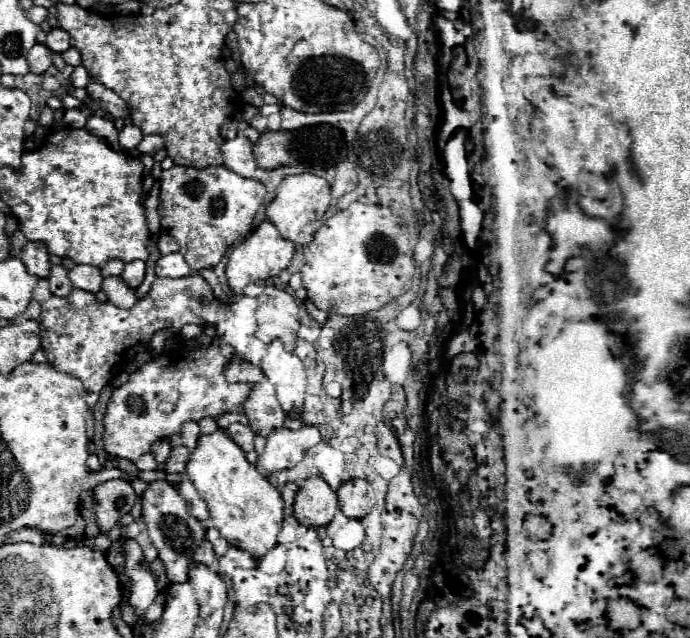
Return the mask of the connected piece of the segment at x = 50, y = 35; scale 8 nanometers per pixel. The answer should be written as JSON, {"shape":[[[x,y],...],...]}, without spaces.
{"shape":[[[51,28],[47,32],[47,40],[45,46],[51,48],[53,52],[65,52],[71,46],[71,38],[63,28]]]}

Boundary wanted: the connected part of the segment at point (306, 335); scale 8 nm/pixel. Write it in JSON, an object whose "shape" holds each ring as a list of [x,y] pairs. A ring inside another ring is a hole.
{"shape":[[[319,324],[320,328],[318,330],[313,330],[310,327],[301,326],[298,331],[298,340],[305,340],[307,344],[311,344],[314,349],[317,351],[317,340],[319,340],[319,336],[323,334],[323,326],[325,324]]]}

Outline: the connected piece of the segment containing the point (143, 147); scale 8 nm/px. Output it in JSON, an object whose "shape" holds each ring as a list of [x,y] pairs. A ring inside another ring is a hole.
{"shape":[[[143,136],[143,140],[139,142],[139,146],[137,146],[137,150],[141,152],[141,154],[149,154],[149,156],[153,156],[157,150],[161,150],[163,148],[163,138],[161,136]]]}

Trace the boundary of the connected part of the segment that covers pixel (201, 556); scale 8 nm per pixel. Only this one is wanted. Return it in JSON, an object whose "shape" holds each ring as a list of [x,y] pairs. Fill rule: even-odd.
{"shape":[[[203,540],[199,544],[199,548],[195,550],[193,558],[195,558],[197,564],[205,564],[205,566],[213,566],[215,560],[217,560],[217,556],[215,556],[215,552],[213,552],[213,548],[211,548],[211,544],[207,540]]]}

